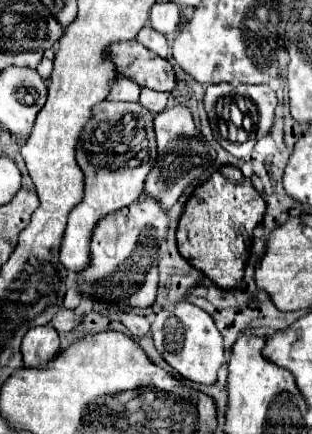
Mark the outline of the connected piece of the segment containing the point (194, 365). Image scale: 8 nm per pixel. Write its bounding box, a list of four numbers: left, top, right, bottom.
[151,301,225,385]

